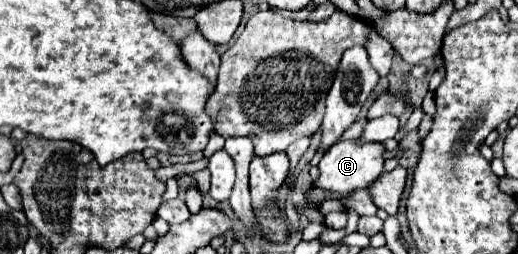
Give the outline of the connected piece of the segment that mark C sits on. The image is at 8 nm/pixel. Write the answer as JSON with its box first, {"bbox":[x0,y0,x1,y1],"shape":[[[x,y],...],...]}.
{"bbox":[313,139,385,197],"shape":[[[349,139],[349,141],[339,141],[335,143],[319,161],[319,179],[313,183],[313,187],[323,187],[329,191],[337,191],[343,197],[349,195],[351,191],[359,187],[369,187],[383,171],[383,161],[385,161],[385,147],[383,143],[361,143],[359,139]]]}

